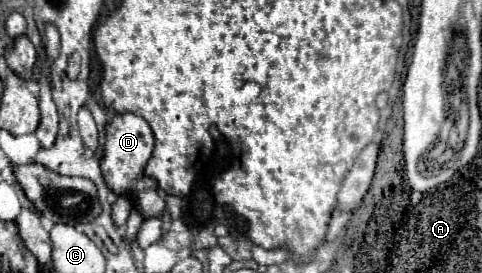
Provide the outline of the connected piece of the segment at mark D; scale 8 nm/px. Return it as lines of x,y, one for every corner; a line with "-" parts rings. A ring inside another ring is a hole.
122,112
114,114
112,120
106,124
104,132
104,152
100,158
100,170
104,176
106,186
116,194
116,196
128,196
132,198
136,210
142,214
142,218
162,218
166,202
164,194
158,194
158,182
154,178
144,178
144,166
150,160
154,150
154,132
148,126
148,122
132,112

